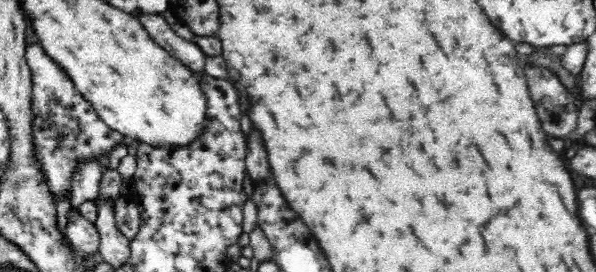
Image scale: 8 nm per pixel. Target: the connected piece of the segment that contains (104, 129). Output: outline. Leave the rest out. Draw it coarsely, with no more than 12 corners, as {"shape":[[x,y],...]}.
{"shape":[[38,39],[32,142],[54,201],[77,165],[124,136],[102,121]]}

